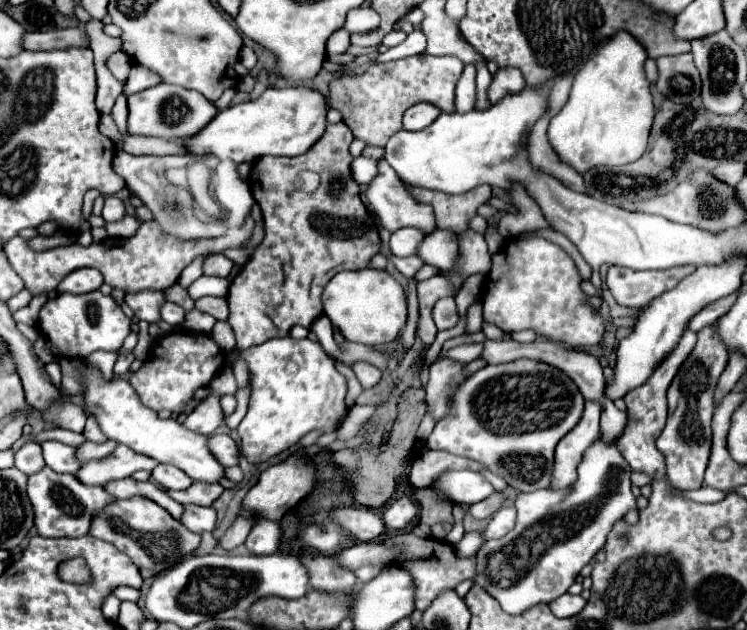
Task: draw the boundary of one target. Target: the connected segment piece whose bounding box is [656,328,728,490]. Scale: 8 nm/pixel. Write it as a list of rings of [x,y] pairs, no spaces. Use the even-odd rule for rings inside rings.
[[[702,328],[698,332],[698,344],[694,352],[680,366],[678,374],[674,376],[668,388],[668,404],[674,404],[674,408],[668,414],[666,428],[656,440],[656,446],[666,458],[670,484],[680,490],[696,490],[702,486],[702,478],[710,454],[710,422],[714,414],[712,392],[722,370],[726,368],[726,362],[728,362],[726,346],[722,346],[722,342],[714,338],[714,330]]]

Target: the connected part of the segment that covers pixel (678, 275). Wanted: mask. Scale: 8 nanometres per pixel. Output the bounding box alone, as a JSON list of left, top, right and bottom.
[606,266,694,308]

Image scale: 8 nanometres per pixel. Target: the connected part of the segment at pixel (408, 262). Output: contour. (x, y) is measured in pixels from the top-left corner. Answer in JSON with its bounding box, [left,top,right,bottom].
[388,254,424,278]

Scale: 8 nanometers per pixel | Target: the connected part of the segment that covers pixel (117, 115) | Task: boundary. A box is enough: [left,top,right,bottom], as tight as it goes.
[112,94,128,132]

